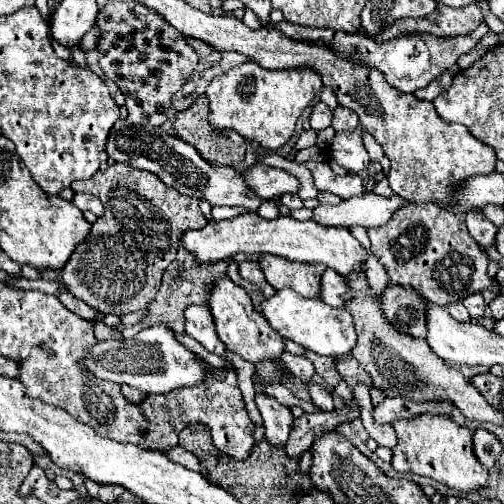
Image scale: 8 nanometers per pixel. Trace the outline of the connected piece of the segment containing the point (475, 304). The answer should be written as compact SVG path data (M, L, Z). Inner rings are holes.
M472 294L464 300L464 306L468 308L470 316L472 318L482 318L484 316L484 310L486 310L486 304L484 304L484 298L482 294Z

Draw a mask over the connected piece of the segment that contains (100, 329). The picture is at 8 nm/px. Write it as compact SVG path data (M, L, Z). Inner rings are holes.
M96 324L94 328L94 336L98 342L102 340L120 340L122 338L122 332L118 328L112 328L112 326L106 326L106 324Z

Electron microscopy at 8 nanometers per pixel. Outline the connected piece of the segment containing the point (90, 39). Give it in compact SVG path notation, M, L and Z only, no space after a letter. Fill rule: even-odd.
M94 28L94 30L90 30L84 38L82 38L82 42L80 42L80 50L82 52L88 52L88 50L94 50L96 48L96 42L98 42L98 36L100 36L100 32L98 32L98 28Z

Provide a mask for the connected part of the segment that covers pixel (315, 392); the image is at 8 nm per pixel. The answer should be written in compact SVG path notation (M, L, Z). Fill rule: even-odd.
M310 384L310 396L314 406L318 406L320 410L334 410L334 402L332 402L332 392L318 386L318 384Z

